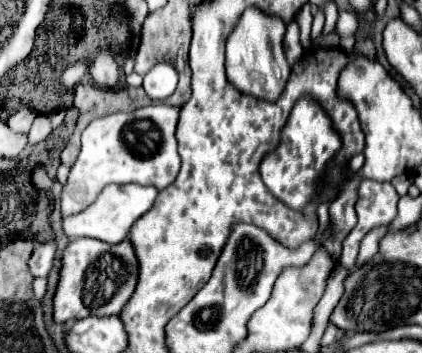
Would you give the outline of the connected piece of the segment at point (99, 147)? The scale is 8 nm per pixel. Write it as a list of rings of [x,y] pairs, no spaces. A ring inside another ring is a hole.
[[[149,105],[131,113],[113,113],[109,117],[93,121],[81,135],[81,153],[69,173],[67,185],[63,187],[61,213],[73,217],[85,211],[99,191],[109,183],[141,183],[165,189],[179,173],[179,155],[175,127],[179,109],[171,105]],[[139,161],[141,163],[139,167]]]

